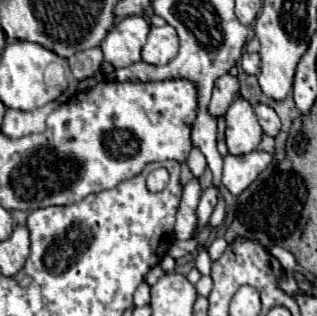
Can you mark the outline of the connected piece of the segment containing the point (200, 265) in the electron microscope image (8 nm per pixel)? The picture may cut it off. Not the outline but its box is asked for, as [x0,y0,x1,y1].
[194,247,212,275]

